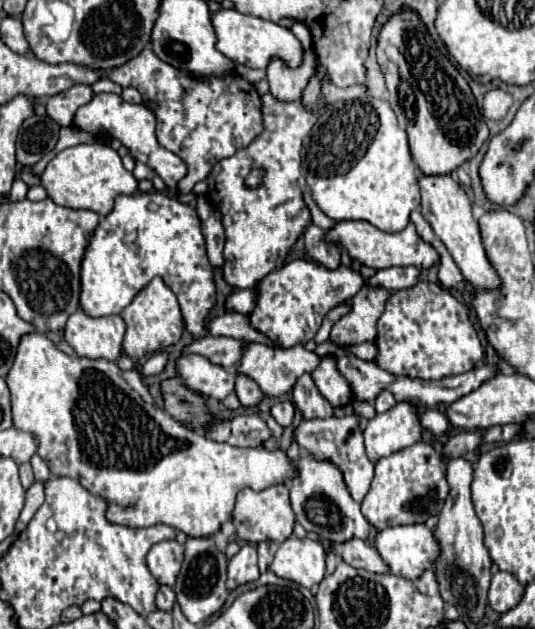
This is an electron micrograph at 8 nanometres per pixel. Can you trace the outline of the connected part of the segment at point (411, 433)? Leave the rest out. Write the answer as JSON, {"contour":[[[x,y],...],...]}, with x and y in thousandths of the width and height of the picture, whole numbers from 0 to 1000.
{"contour":[[[753,636],[742,639],[731,652],[705,658],[690,668],[679,693],[682,715],[693,734],[705,734],[716,725],[746,719],[772,709],[787,700],[787,658],[798,652],[787,639]]]}

